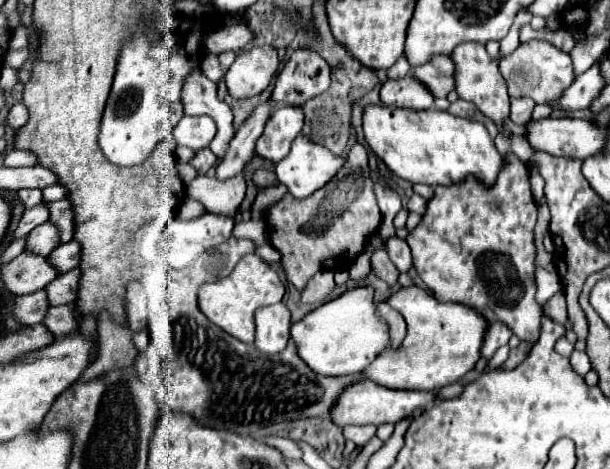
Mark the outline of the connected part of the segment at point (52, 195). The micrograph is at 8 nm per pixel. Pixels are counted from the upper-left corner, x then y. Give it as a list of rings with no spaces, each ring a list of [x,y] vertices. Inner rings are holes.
[[[52,185],[52,187],[46,187],[42,193],[44,193],[44,199],[46,199],[48,203],[68,197],[68,189],[66,189],[64,185]]]

